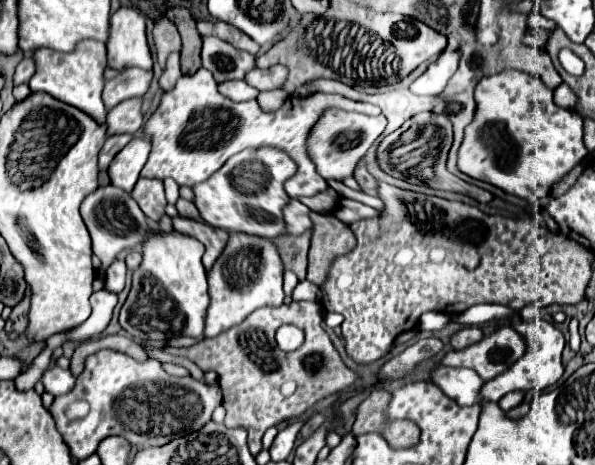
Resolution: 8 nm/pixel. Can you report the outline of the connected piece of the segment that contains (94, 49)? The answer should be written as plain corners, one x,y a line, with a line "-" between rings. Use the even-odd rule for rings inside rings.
80,40
74,52
56,52
50,48
38,48
32,52
32,60
36,64
36,72
30,78
28,86
32,92
46,92
78,110
90,114
98,122
106,120
106,108
102,102
102,86
104,86
104,66
106,66
106,46
96,40

